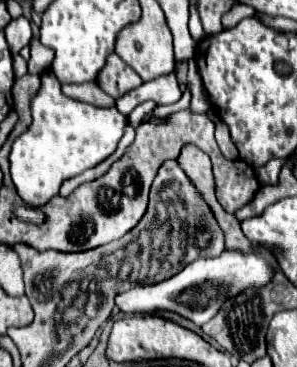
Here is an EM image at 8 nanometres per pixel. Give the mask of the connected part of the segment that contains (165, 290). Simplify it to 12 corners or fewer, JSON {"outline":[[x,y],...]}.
{"outline":[[223,252],[121,292],[125,314],[171,310],[201,326],[249,286],[271,280],[263,256]]}

